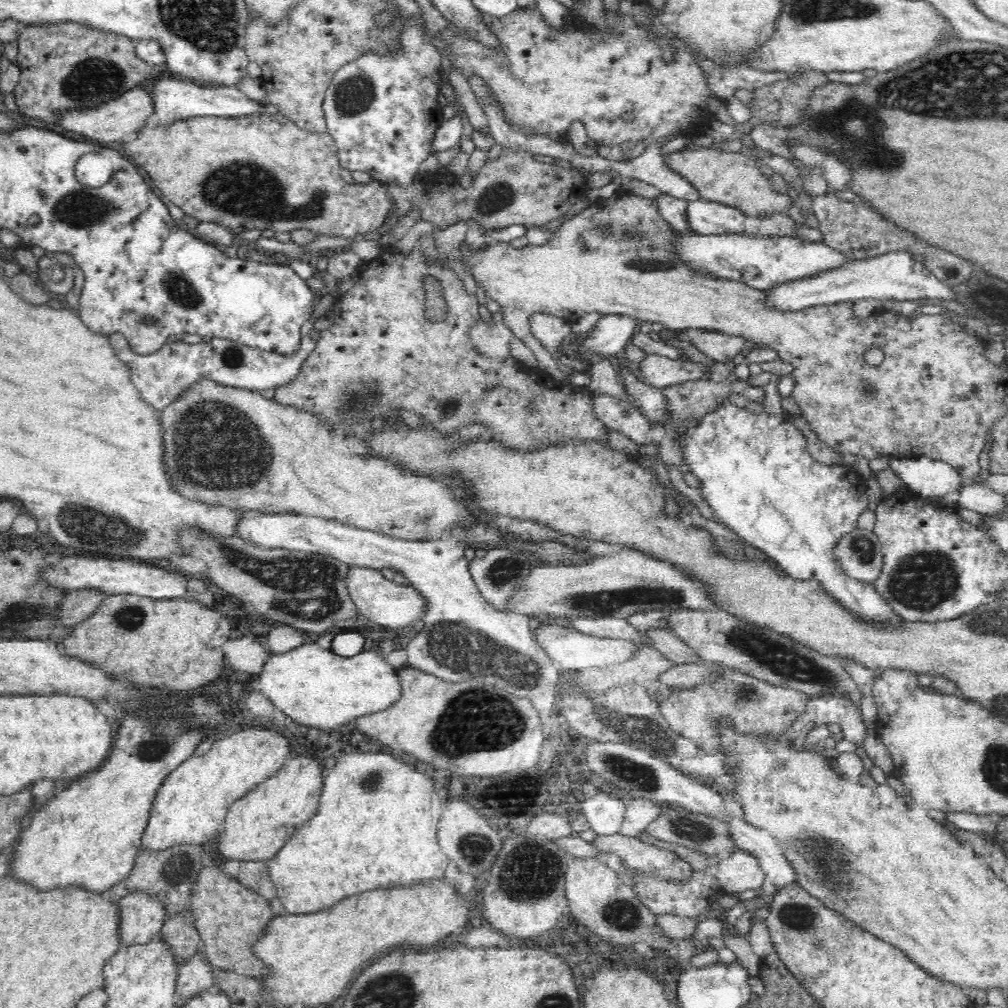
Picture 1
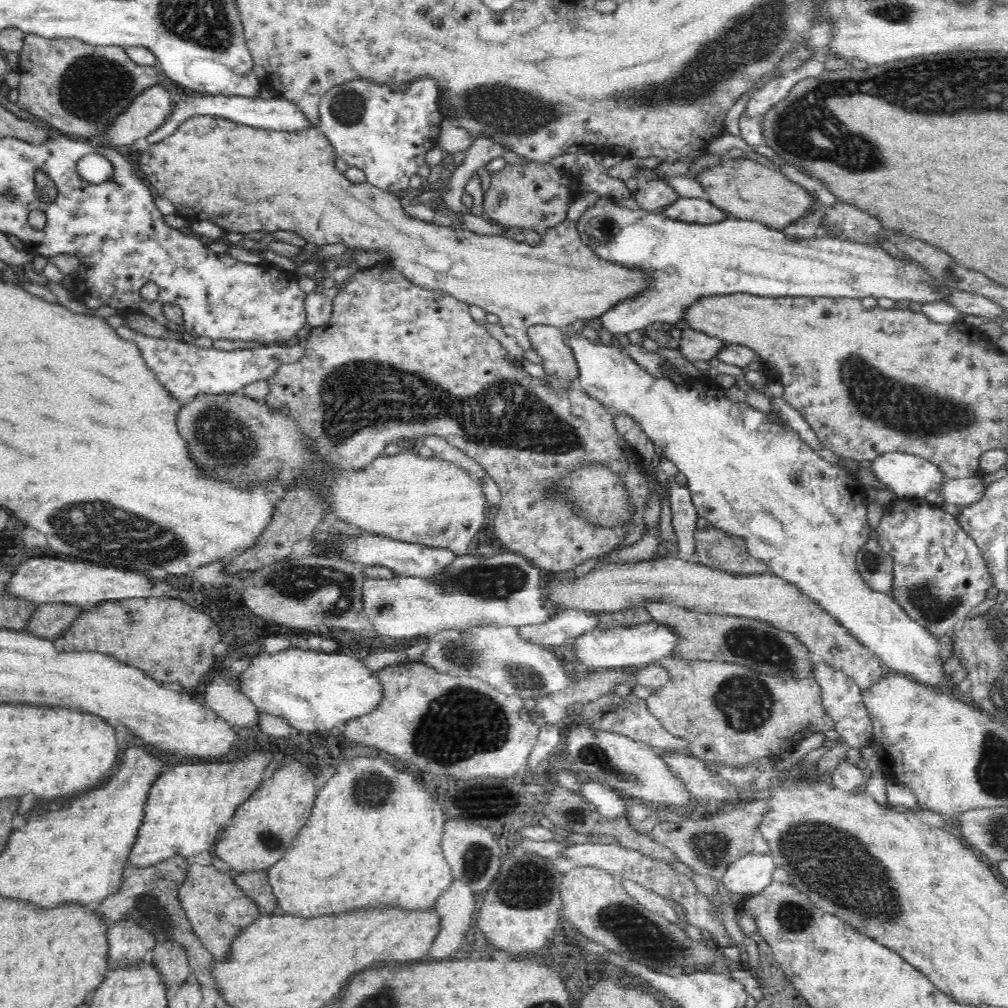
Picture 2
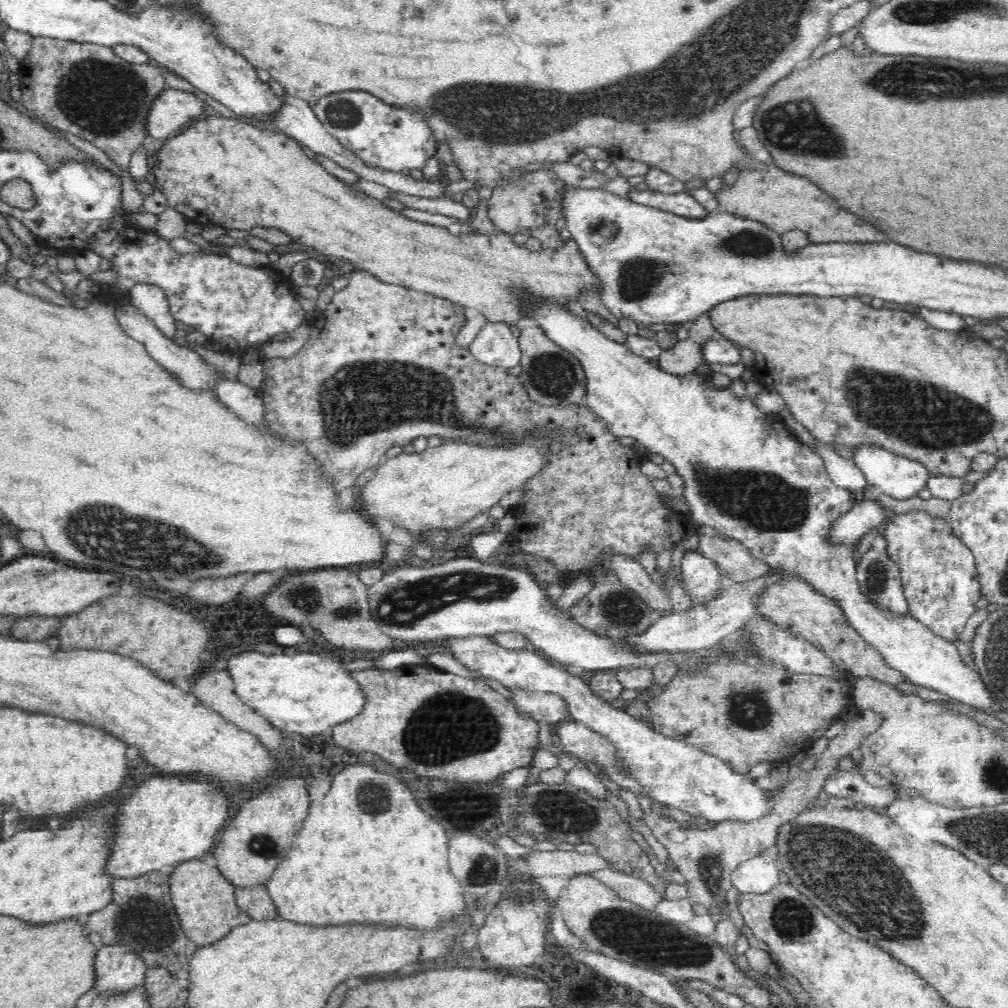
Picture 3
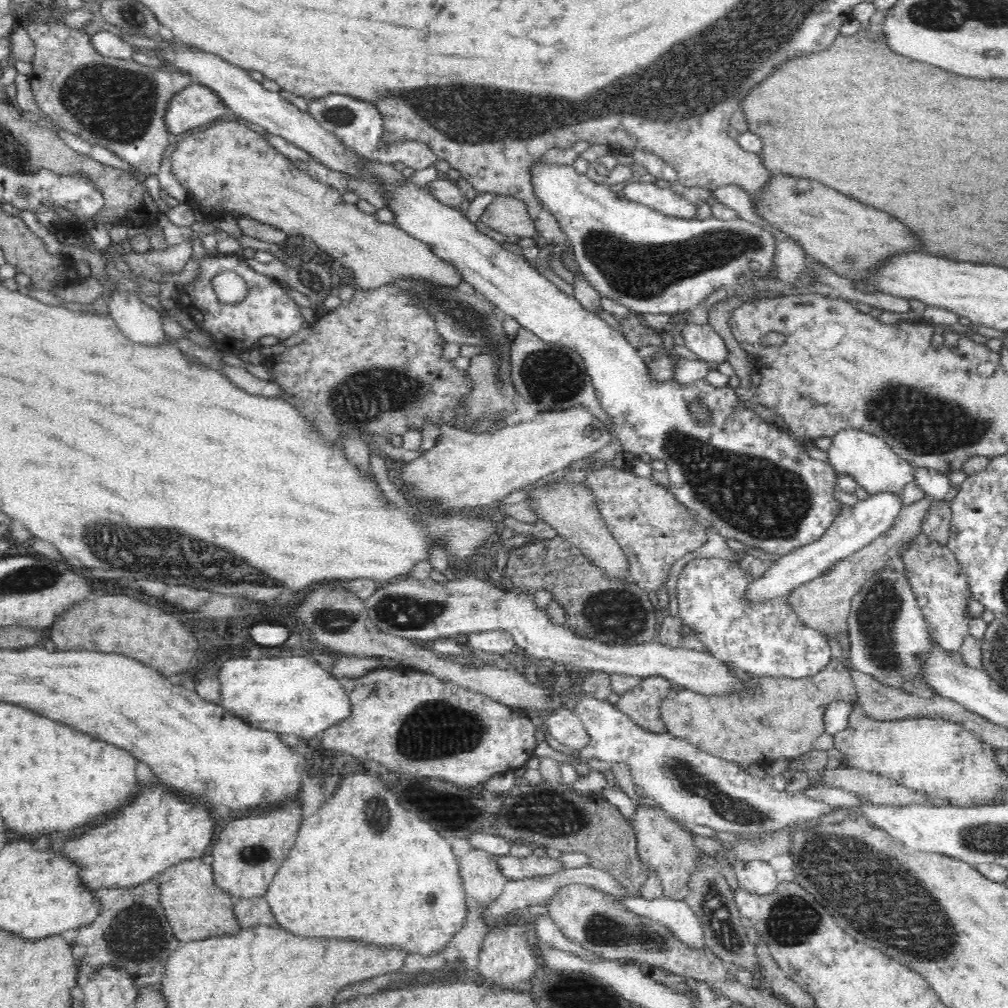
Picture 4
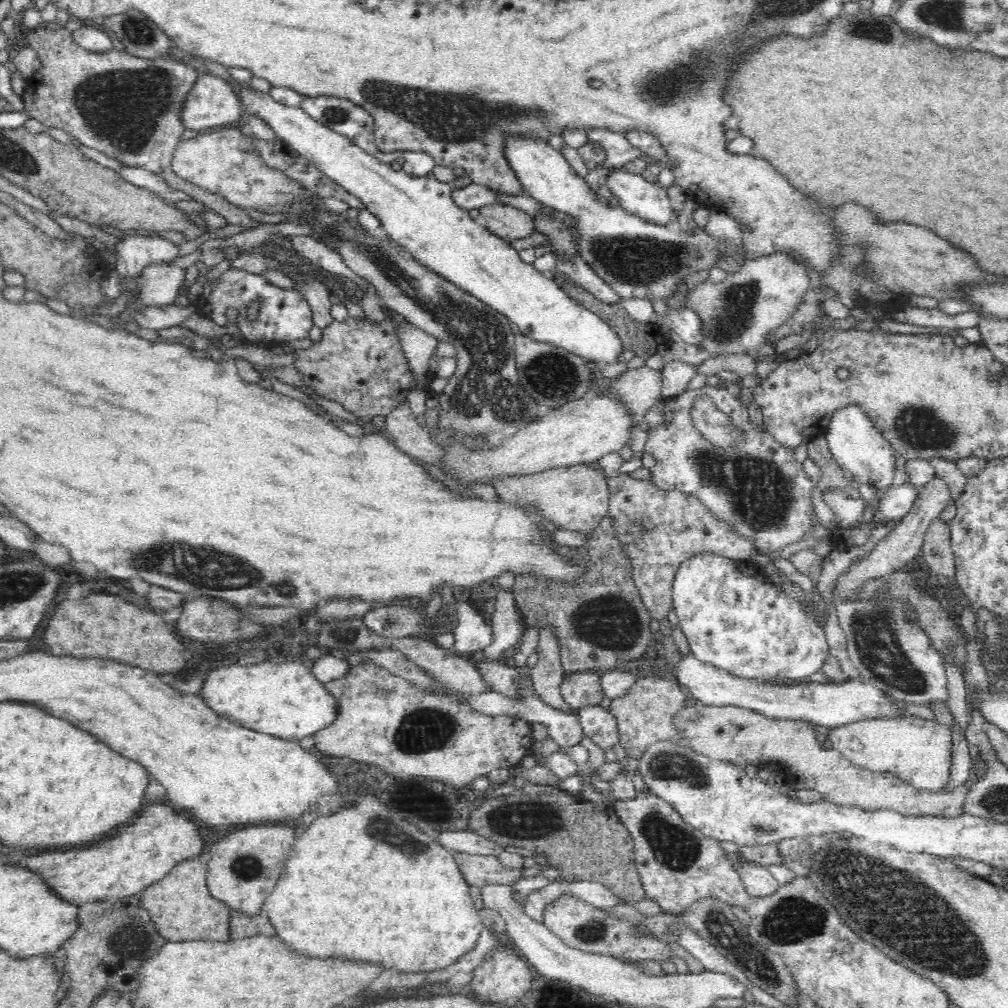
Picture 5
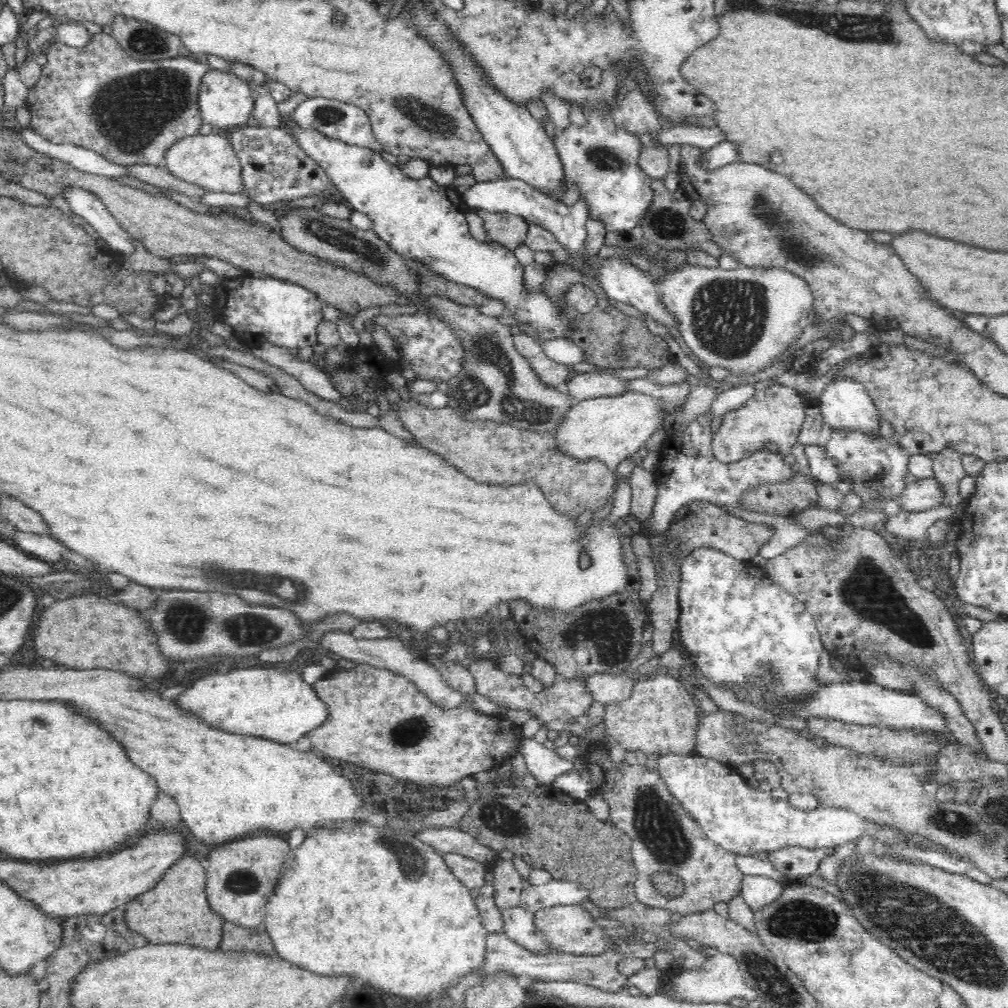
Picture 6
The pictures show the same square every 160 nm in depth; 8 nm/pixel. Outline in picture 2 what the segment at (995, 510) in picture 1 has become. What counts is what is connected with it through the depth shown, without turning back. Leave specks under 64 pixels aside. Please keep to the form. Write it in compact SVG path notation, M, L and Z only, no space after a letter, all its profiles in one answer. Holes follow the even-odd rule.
M979 476L945 479L939 492L946 503L957 505L959 508L968 507L980 500L984 492L984 484Z

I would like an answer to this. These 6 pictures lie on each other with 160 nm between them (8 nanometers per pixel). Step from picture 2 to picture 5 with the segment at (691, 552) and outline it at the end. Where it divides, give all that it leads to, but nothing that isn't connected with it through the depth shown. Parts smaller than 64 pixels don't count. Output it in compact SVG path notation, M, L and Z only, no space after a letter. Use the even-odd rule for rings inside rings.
M713 552L691 556L676 573L673 610L694 657L738 678L762 681L773 678L802 679L822 670L829 654L830 646L823 627L808 616L797 599L788 597L778 589L764 569L752 559L734 560Z

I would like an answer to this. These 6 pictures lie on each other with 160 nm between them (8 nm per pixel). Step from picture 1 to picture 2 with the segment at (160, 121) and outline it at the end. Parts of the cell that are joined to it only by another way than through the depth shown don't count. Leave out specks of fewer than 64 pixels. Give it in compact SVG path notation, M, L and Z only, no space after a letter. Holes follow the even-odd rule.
M184 95L178 102L175 102L172 114L166 119L162 126L158 127L156 132L148 136L139 138L129 146L128 152L136 152L136 150L146 149L151 147L154 143L164 140L170 136L176 129L192 116L212 115L226 118L238 124L254 128L263 129L278 129L278 131L305 131L312 128L312 124L307 120L307 116L299 110L293 102L289 102L285 98L274 97L271 99L263 99L262 97L248 98L245 96L226 96L226 95L199 95L192 97L192 95Z

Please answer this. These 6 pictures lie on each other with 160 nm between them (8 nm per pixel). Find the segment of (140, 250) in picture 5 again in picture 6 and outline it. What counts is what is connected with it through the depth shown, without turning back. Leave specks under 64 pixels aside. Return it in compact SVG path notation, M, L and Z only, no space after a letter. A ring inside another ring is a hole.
M68 186L62 196L68 201L76 220L81 219L91 224L99 237L109 244L110 254L123 258L134 252L131 234L118 224L106 205L93 192L77 186Z

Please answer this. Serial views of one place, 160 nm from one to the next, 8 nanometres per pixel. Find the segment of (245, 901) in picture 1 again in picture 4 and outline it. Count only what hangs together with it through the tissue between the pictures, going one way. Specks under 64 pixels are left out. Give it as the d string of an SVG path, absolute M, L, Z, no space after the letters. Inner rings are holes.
M200 858L180 861L158 875L155 880L158 883L164 915L172 927L172 933L182 943L233 935L240 930L234 916L234 898L216 887L211 865Z

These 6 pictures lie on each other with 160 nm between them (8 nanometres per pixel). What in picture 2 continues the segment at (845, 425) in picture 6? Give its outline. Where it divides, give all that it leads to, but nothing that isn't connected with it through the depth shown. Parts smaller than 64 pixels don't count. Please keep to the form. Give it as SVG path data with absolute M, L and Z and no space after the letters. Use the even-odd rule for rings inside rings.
M898 452L876 456L874 460L870 460L869 470L882 483L882 486L888 488L893 494L896 494L897 498L901 498L901 500L904 500L904 498L925 499L926 494L930 490L940 489L942 482L948 479L944 478L942 471L929 460L923 459L920 456Z

